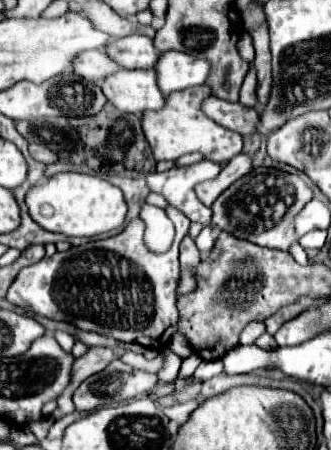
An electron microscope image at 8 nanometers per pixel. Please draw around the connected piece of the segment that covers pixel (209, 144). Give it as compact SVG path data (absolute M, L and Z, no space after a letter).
M197 85L189 87L183 91L175 91L167 95L167 103L159 111L147 111L141 117L141 127L147 137L147 143L151 145L153 157L157 161L169 161L169 159L179 159L181 155L187 155L189 151L199 151L207 159L215 163L227 163L231 157L241 153L243 141L239 133L233 133L229 129L223 129L215 121L211 121L203 111L201 111L201 101L211 95L207 85Z

